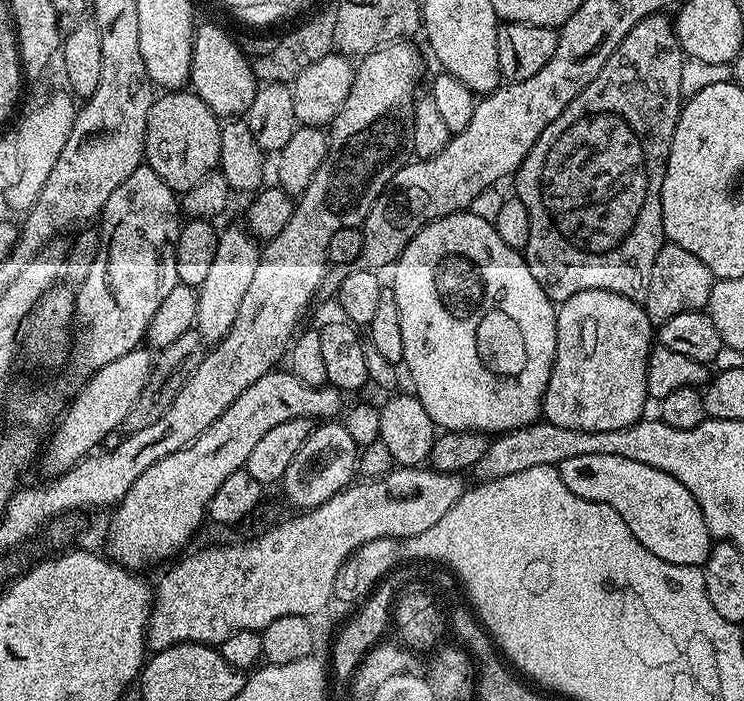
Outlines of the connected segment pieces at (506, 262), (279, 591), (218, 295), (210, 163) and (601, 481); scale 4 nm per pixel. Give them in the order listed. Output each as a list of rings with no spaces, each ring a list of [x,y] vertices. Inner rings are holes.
[[[471,210],[455,212],[432,220],[402,250],[391,269],[390,287],[398,302],[398,314],[402,321],[403,367],[408,367],[408,376],[412,379],[414,394],[426,406],[426,414],[436,423],[437,429],[445,432],[483,432],[499,434],[508,432],[508,424],[516,424],[520,428],[520,400],[536,400],[536,396],[544,396],[544,387],[548,384],[550,370],[556,353],[556,310],[557,305],[538,286],[534,274],[530,274],[530,266],[524,261],[517,249],[506,246],[502,238],[498,238],[495,223],[478,218]]]
[[[396,466],[389,470],[385,476],[365,479],[363,481],[365,484],[359,484],[359,482],[349,484],[347,488],[343,488],[341,492],[334,494],[334,498],[322,502],[322,506],[309,508],[301,511],[299,514],[292,514],[296,516],[282,521],[281,524],[274,525],[269,532],[264,532],[261,536],[256,536],[253,540],[246,541],[245,544],[224,544],[221,548],[204,548],[201,552],[190,553],[189,556],[181,555],[175,561],[177,564],[160,581],[155,581],[152,613],[148,619],[148,627],[146,629],[147,647],[152,652],[161,652],[175,644],[211,644],[219,646],[226,638],[230,638],[230,634],[238,634],[242,630],[260,632],[266,626],[270,626],[270,622],[275,622],[277,618],[315,616],[316,613],[333,603],[334,578],[338,578],[338,570],[342,566],[342,562],[346,562],[346,558],[351,552],[358,550],[358,546],[378,538],[386,538],[387,536],[407,538],[422,534],[422,530],[430,530],[430,526],[434,526],[434,522],[439,522],[445,516],[446,510],[450,510],[454,506],[454,502],[458,502],[458,498],[462,498],[462,494],[466,491],[464,479],[463,475],[455,472],[435,472],[430,466],[417,466],[415,468]]]
[[[247,227],[228,228],[225,232],[223,229],[219,233],[218,250],[214,250],[214,263],[198,289],[198,314],[194,328],[206,342],[220,340],[230,330],[230,326],[234,326],[238,306],[242,306],[246,289],[250,287],[250,282],[258,271],[261,251],[261,245]]]
[[[168,90],[163,94],[157,95],[152,101],[148,117],[146,118],[146,138],[144,139],[144,158],[147,167],[154,170],[154,174],[158,174],[158,178],[162,178],[162,182],[166,182],[166,186],[170,186],[172,191],[182,194],[186,190],[190,190],[190,186],[198,186],[198,182],[202,182],[202,178],[206,178],[220,163],[220,129],[221,121],[210,110],[210,106],[206,106],[206,102],[202,102],[202,98],[198,98],[196,93],[191,90]]]
[[[582,454],[568,460],[566,479],[570,494],[578,494],[578,498],[586,498],[590,502],[602,502],[615,510],[618,518],[630,526],[630,534],[634,534],[634,538],[638,538],[638,542],[642,542],[642,546],[646,546],[654,558],[691,568],[702,566],[708,561],[714,543],[712,531],[706,526],[706,518],[702,518],[702,506],[694,502],[694,494],[690,494],[690,490],[686,490],[678,478],[670,478],[670,474],[654,470],[654,466],[646,466],[646,462],[618,458],[618,454]]]

